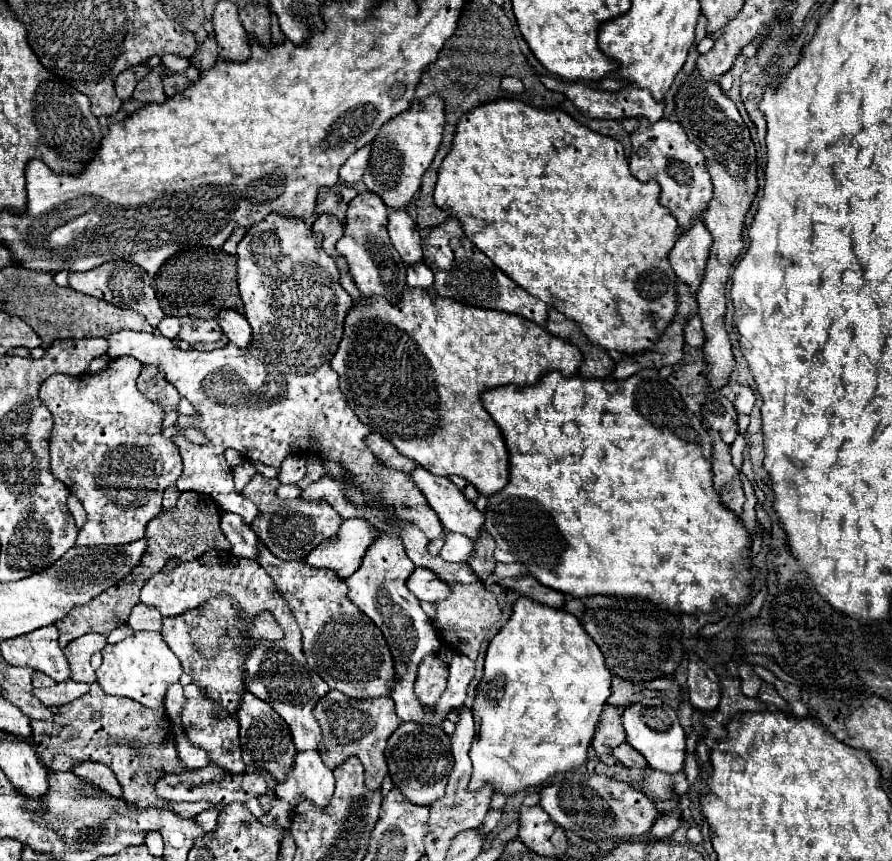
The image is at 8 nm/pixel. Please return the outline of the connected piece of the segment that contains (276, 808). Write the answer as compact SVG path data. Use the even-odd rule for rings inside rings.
M274 799L270 812L259 820L266 826L276 825L277 827L283 827L283 829L289 829L289 825L291 825L291 805L287 805L281 799Z

